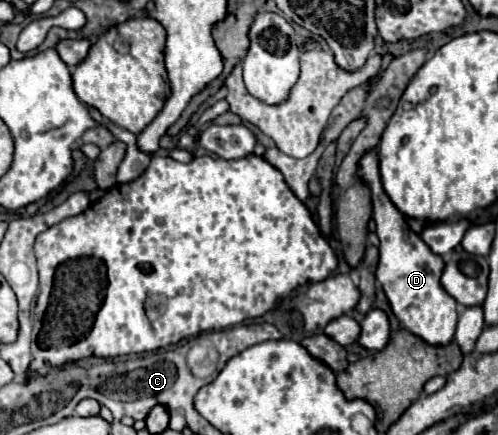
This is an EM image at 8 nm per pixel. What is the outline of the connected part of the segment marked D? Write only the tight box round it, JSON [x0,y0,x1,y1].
[357,149,457,345]

